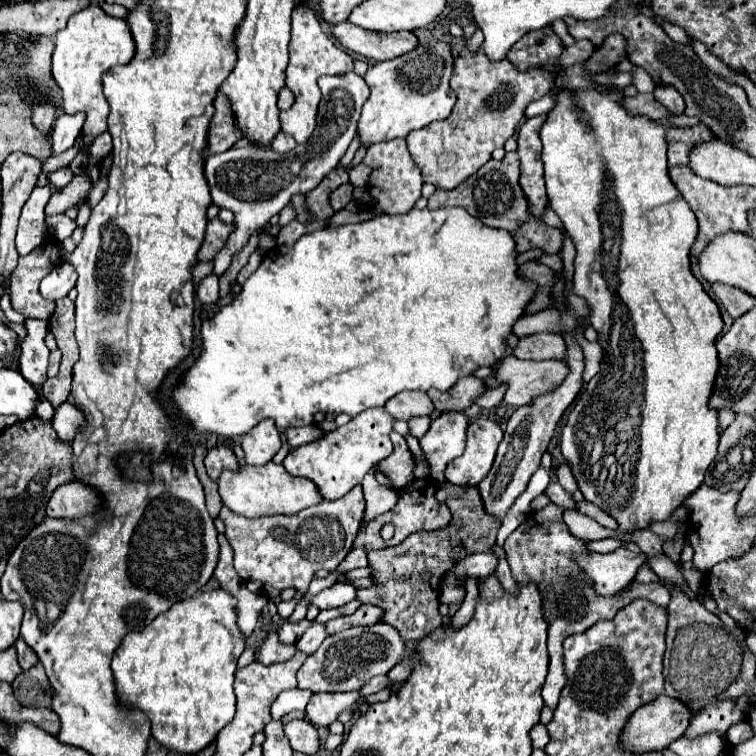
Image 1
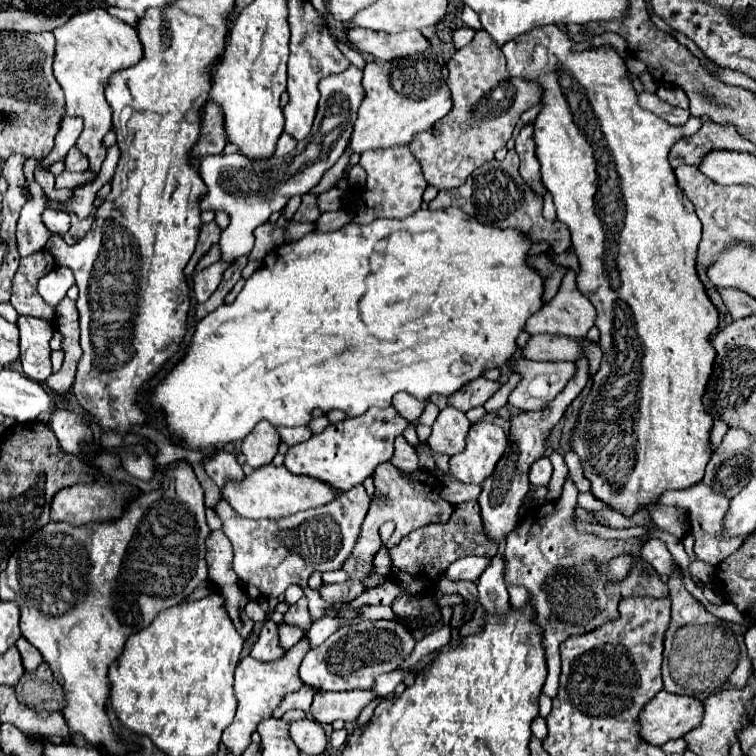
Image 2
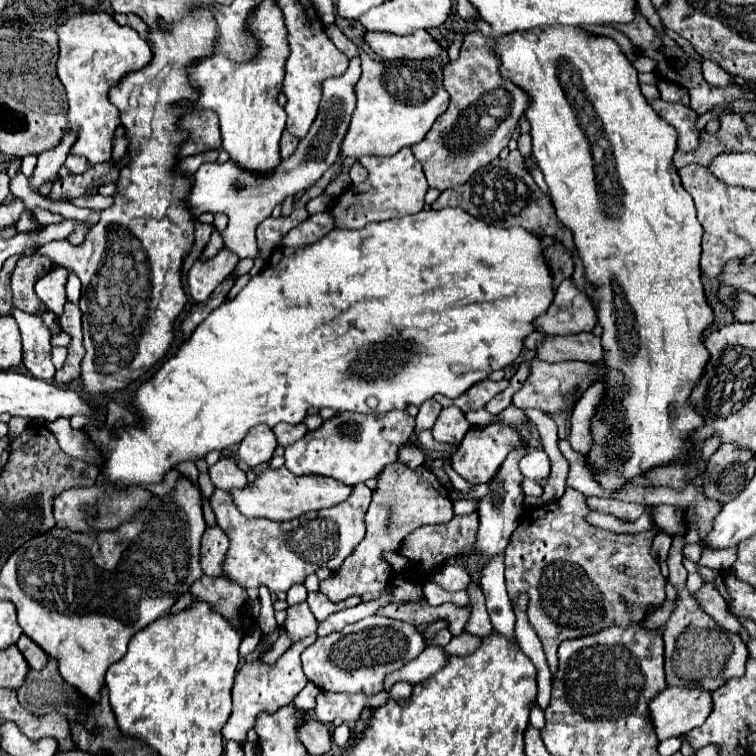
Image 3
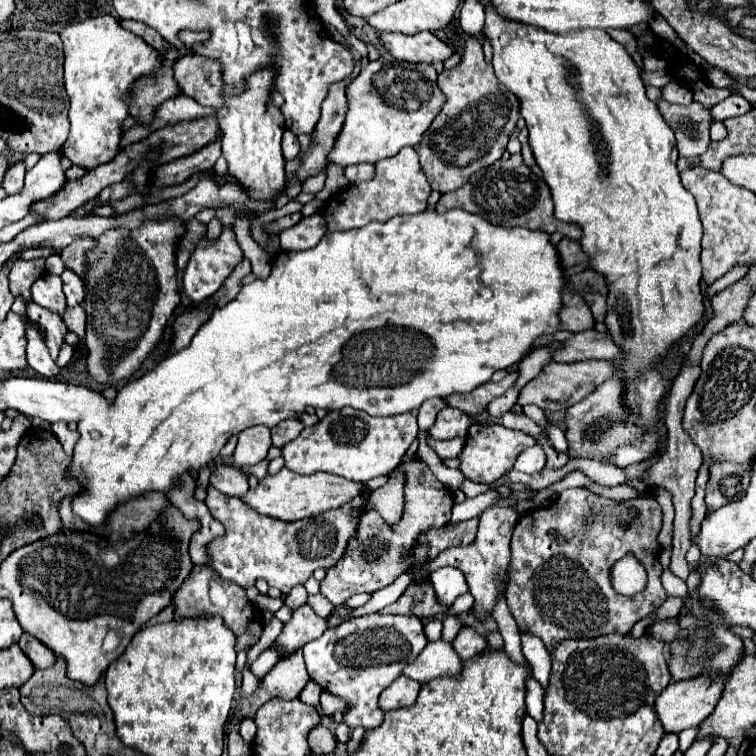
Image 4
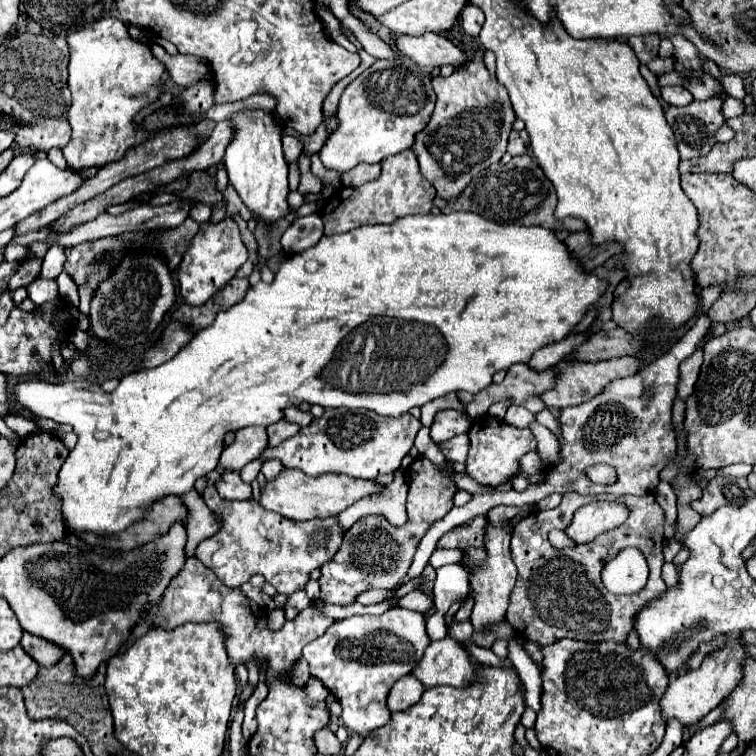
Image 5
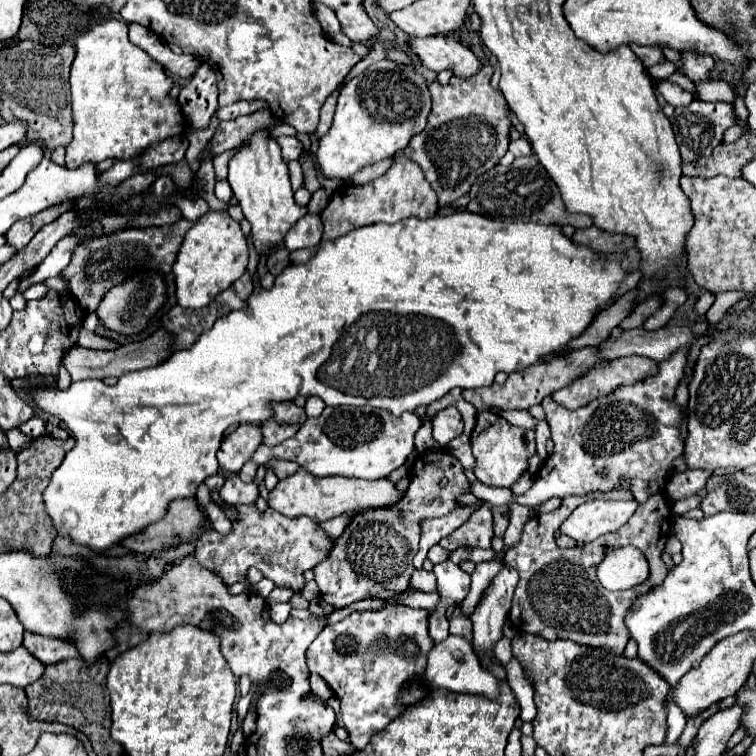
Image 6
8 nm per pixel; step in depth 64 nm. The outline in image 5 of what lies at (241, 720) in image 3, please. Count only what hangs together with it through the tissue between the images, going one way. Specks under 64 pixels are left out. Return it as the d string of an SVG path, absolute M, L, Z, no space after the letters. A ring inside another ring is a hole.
M300 658L300 660L288 670L288 680L290 680L290 684L294 684L296 688L302 688L308 678L310 678L308 662L306 662L304 658Z

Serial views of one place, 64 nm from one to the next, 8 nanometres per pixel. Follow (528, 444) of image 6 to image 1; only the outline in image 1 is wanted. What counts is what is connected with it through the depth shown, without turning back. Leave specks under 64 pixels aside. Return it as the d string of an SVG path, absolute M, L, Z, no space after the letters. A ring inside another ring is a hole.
M488 418L472 420L466 432L468 440L462 456L452 460L444 470L446 482L456 486L480 484L480 480L492 468L502 434L504 432L500 430L500 426Z

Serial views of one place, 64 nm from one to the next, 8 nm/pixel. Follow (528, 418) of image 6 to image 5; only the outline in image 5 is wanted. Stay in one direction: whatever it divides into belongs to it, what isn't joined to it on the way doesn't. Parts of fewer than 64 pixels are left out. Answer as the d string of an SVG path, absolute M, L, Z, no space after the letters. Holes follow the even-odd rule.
M512 404L510 408L508 408L508 412L506 412L506 418L504 418L506 422L510 422L510 424L514 424L514 426L520 426L520 428L528 428L536 418L524 408L524 406L516 406L516 404Z

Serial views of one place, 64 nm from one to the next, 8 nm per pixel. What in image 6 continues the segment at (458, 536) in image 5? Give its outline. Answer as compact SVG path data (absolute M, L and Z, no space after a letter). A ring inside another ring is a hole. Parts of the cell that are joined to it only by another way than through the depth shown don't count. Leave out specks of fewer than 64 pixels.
M482 506L480 512L472 514L472 518L462 524L458 530L454 530L448 538L440 540L440 544L450 544L450 552L458 546L478 546L478 548L490 548L492 540L492 512L490 508Z

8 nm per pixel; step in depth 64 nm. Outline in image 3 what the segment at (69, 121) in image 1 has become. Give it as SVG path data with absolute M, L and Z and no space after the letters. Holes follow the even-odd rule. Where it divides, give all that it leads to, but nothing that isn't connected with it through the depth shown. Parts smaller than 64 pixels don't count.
M68 128L60 144L54 150L48 150L38 156L38 166L34 170L34 176L30 178L32 190L38 190L44 182L54 182L58 178L58 168L64 165L76 138L77 132Z

